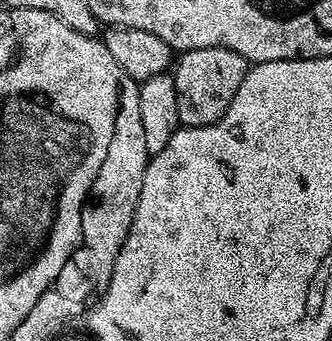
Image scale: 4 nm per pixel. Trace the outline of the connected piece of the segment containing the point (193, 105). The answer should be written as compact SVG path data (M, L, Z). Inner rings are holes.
M198 47L186 49L179 54L172 78L174 91L178 91L178 119L184 127L206 127L218 123L226 115L226 107L234 103L242 79L246 79L250 62L238 51L226 47Z

